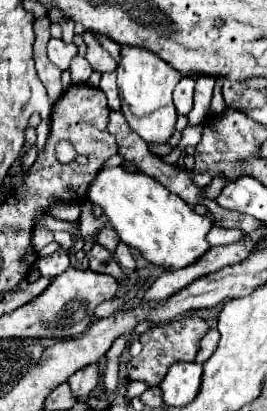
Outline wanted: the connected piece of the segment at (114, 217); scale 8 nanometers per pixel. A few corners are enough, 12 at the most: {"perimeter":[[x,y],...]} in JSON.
{"perimeter":[[102,168],[88,200],[174,272],[212,248],[212,218],[144,172]]}

